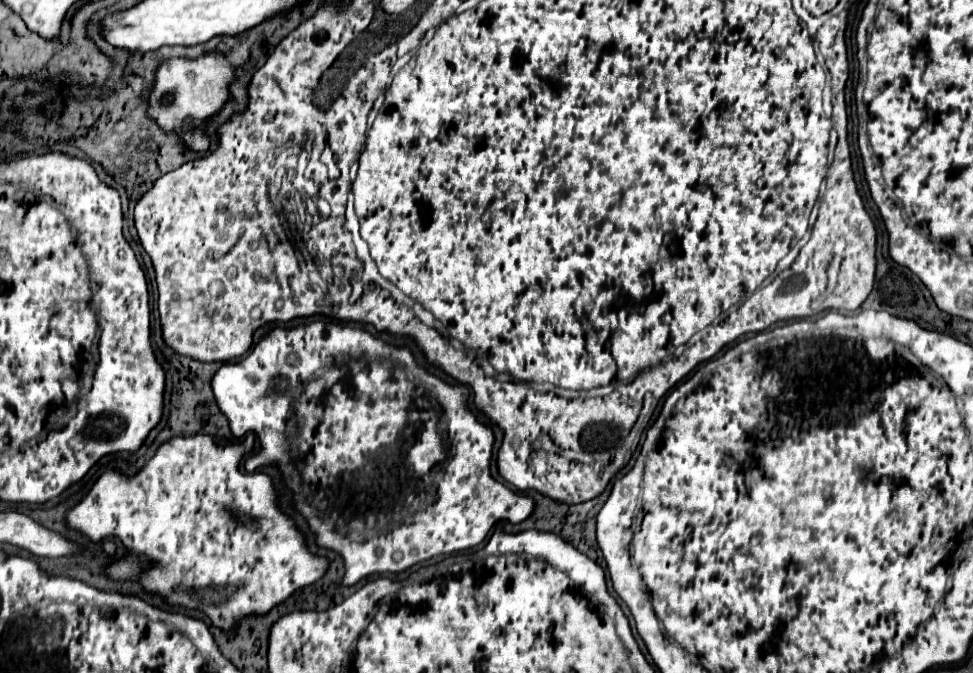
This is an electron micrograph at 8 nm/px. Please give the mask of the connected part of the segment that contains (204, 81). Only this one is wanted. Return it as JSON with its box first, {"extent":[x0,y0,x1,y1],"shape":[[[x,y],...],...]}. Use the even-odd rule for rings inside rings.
{"extent":[148,54,234,150],"shape":[[[208,54],[202,56],[198,60],[186,60],[186,58],[170,58],[166,62],[160,64],[158,74],[156,74],[156,88],[150,96],[150,110],[148,114],[166,130],[166,132],[180,132],[182,140],[188,148],[192,150],[208,150],[210,140],[202,134],[200,128],[190,128],[190,126],[200,126],[200,122],[204,122],[206,118],[210,118],[212,114],[216,114],[222,104],[228,98],[228,90],[226,86],[234,80],[234,68],[230,68],[226,64],[226,60],[218,54]],[[172,92],[174,94],[174,102],[172,106],[162,106],[160,98],[162,94]]]}

